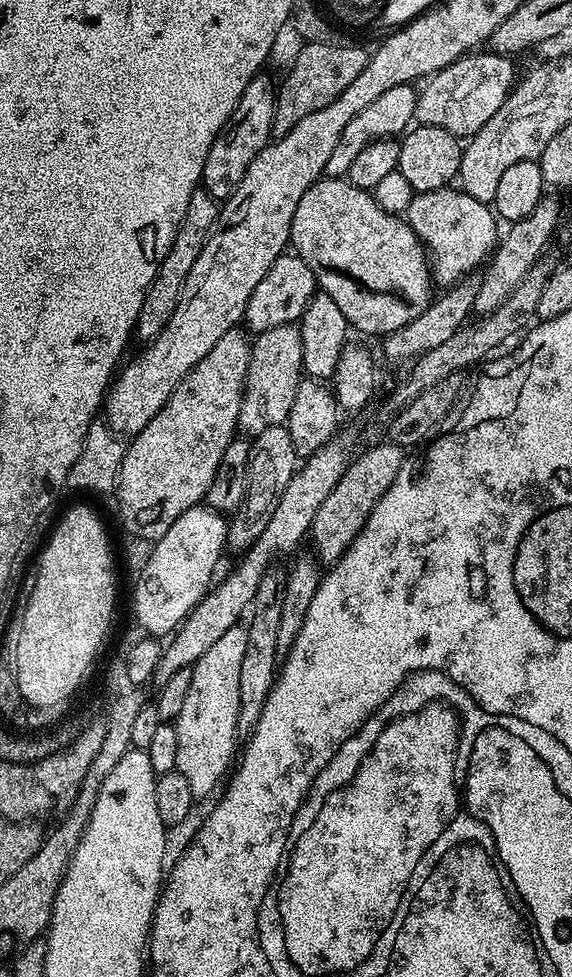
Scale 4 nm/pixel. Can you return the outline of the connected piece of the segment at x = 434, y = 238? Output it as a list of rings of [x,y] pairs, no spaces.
[[[456,186],[415,193],[406,211],[406,219],[417,239],[424,243],[437,285],[451,286],[475,273],[492,256],[498,244],[495,211]]]

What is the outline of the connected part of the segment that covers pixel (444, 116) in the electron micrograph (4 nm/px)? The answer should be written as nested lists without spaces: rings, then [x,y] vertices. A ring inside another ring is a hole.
[[[476,50],[446,66],[440,72],[433,72],[423,81],[416,98],[417,125],[438,126],[457,138],[470,138],[502,106],[517,83],[516,68],[507,56],[500,56],[491,50]]]

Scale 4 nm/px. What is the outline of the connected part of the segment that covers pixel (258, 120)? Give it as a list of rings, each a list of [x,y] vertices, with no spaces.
[[[267,74],[255,76],[242,90],[242,98],[238,98],[238,106],[230,114],[230,118],[222,126],[218,138],[210,146],[210,154],[206,154],[206,166],[200,179],[203,191],[209,192],[217,202],[227,201],[234,194],[238,182],[242,182],[242,174],[246,174],[246,166],[254,162],[254,158],[273,139],[272,123],[276,113],[277,85]]]

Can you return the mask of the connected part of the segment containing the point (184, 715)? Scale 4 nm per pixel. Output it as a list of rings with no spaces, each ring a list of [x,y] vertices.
[[[245,625],[230,627],[191,668],[189,691],[174,723],[178,735],[176,771],[188,781],[194,800],[210,795],[231,769],[229,760],[238,743],[239,671],[247,642]]]

